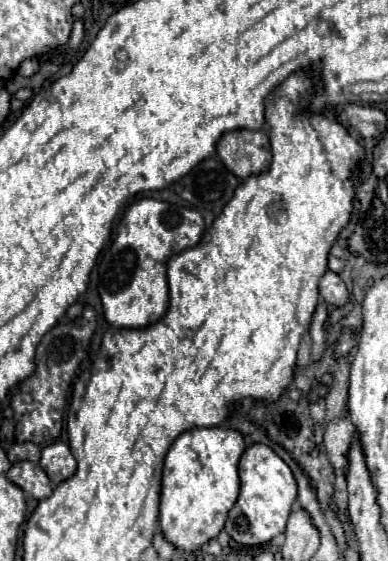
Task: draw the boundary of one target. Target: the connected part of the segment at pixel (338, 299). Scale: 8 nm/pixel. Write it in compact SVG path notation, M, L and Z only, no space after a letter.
M327 270L323 274L323 278L319 280L319 294L327 304L333 304L333 306L343 306L349 298L349 292L347 292L343 280L331 270Z

